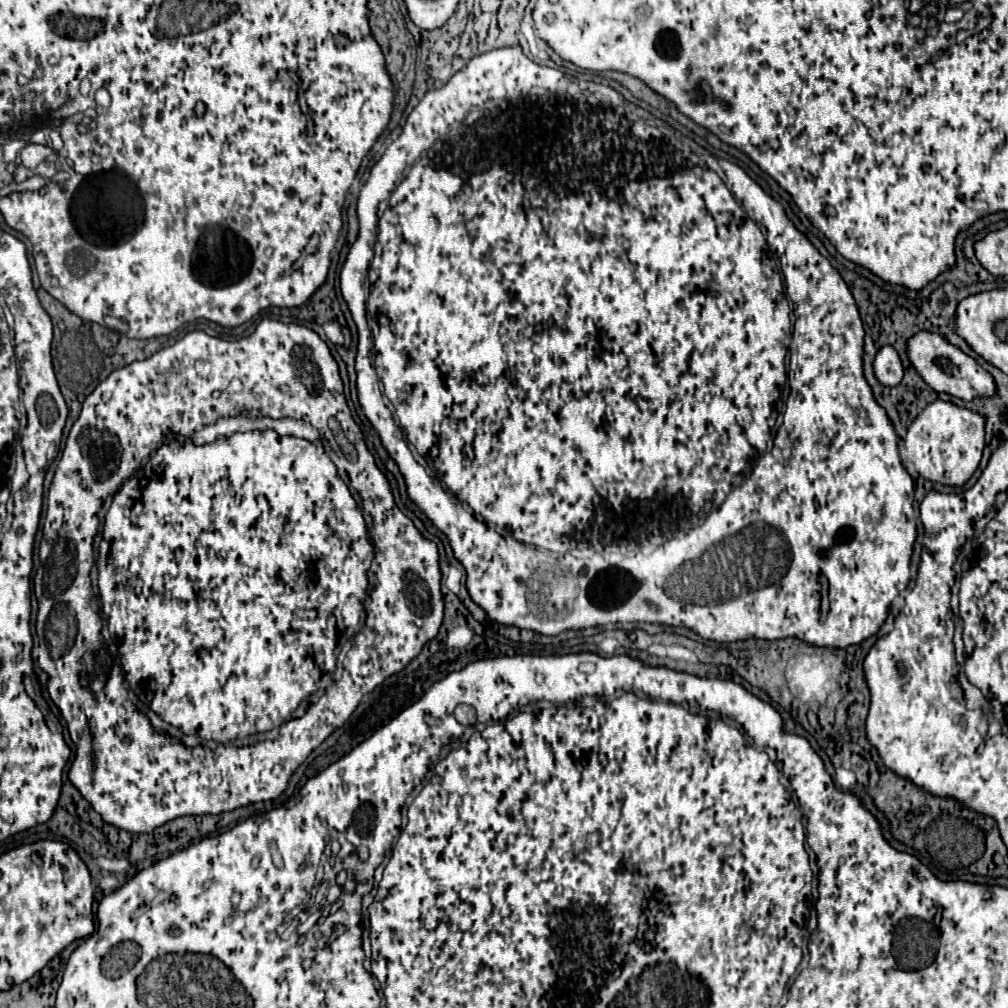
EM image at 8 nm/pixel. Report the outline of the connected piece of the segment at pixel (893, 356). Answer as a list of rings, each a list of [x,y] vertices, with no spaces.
[[[886,345],[882,347],[878,353],[876,353],[876,359],[874,359],[874,373],[876,373],[876,379],[882,383],[882,385],[888,385],[888,387],[894,387],[902,381],[904,377],[904,367],[902,367],[902,361],[898,357],[898,353]]]

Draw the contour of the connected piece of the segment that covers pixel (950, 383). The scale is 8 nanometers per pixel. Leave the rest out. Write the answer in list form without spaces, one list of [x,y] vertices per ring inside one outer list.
[[[920,331],[908,341],[908,357],[914,365],[914,369],[922,375],[922,379],[934,389],[942,393],[950,393],[962,401],[972,401],[972,399],[988,399],[996,397],[996,381],[992,381],[992,375],[982,369],[982,365],[960,351],[956,345],[948,343],[936,333]]]

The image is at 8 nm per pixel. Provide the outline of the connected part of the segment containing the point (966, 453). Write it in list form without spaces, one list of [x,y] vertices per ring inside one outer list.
[[[934,401],[914,419],[904,443],[908,459],[924,479],[960,487],[980,465],[984,449],[984,419],[970,409],[956,407],[954,403]]]

